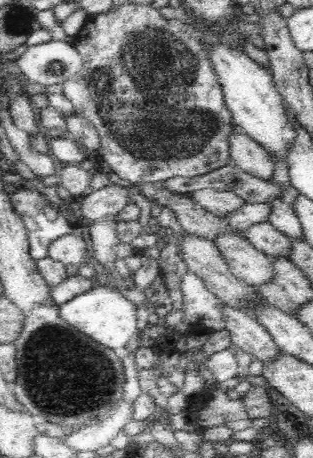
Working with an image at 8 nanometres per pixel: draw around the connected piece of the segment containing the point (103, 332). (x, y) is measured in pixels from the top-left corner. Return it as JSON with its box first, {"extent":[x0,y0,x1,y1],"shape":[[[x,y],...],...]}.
{"extent":[58,286,137,351],"shape":[[[109,286],[94,287],[90,292],[74,297],[59,308],[58,315],[73,330],[113,351],[124,349],[136,335],[137,306],[127,300],[120,289],[111,289]]]}

